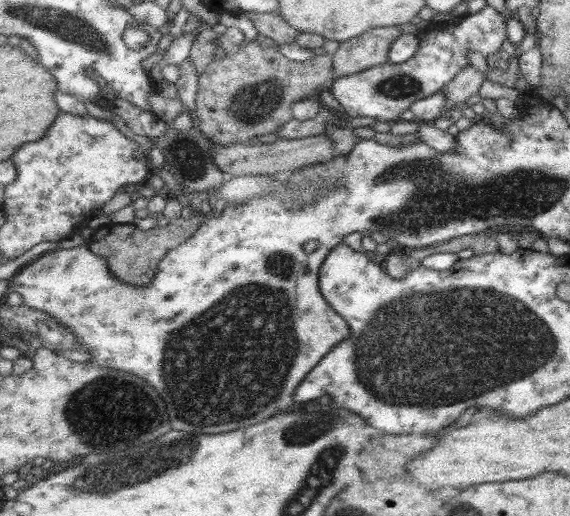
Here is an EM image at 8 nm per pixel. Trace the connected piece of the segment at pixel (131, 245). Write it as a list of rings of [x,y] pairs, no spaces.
[[[194,212],[188,220],[178,217],[165,227],[156,226],[150,230],[142,230],[133,224],[110,222],[93,232],[89,246],[94,252],[108,259],[110,270],[117,278],[136,286],[148,286],[154,282],[159,272],[159,264],[163,262],[166,255],[180,245],[188,243],[188,240],[199,231],[204,219],[201,213]]]

